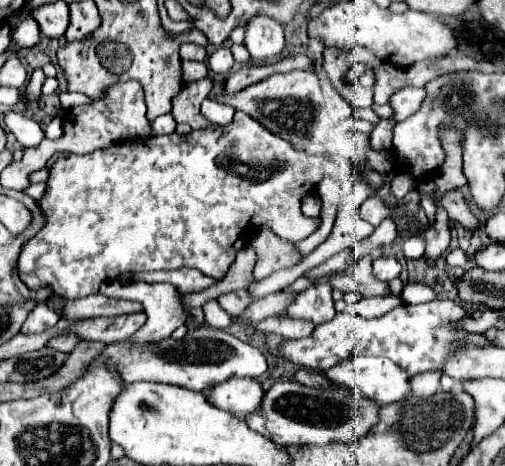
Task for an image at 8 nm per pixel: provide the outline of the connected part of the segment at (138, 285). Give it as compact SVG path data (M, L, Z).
M134 282L128 286L122 284L102 284L100 292L104 296L114 296L114 298L132 298L144 306L144 312L148 316L148 322L132 336L138 342L158 342L166 336L170 336L178 326L186 324L186 304L182 300L182 292L172 286L172 284L144 284L144 282Z

